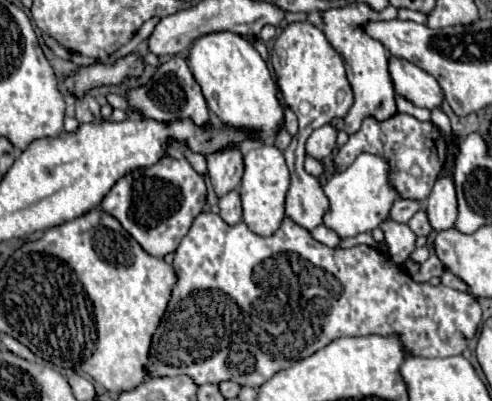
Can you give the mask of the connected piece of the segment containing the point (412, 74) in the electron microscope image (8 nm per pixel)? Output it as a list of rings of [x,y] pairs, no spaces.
[[[390,56],[388,70],[390,70],[394,90],[400,96],[404,96],[404,98],[412,100],[416,106],[422,106],[428,110],[438,108],[442,104],[444,94],[436,82],[436,78],[430,76],[428,72],[424,72],[414,62]]]

